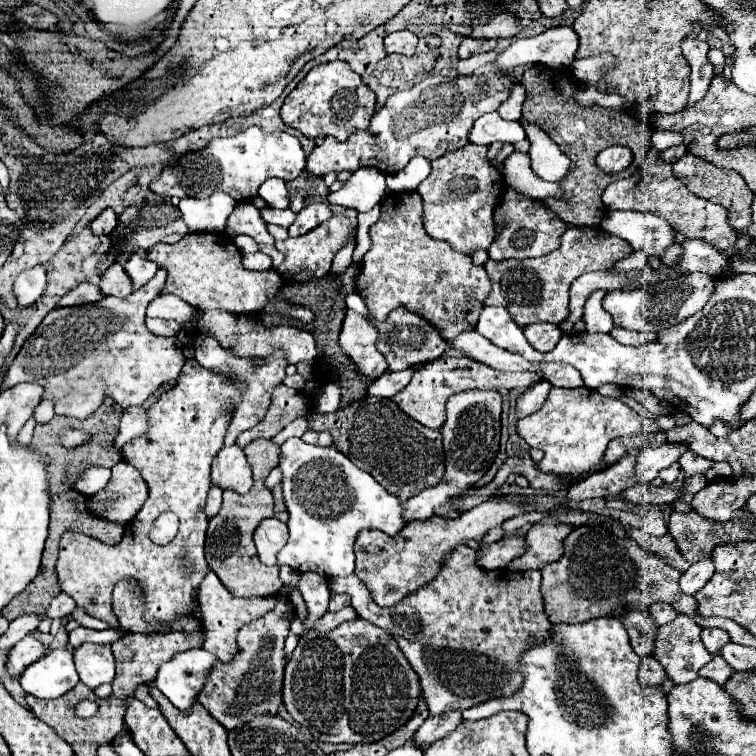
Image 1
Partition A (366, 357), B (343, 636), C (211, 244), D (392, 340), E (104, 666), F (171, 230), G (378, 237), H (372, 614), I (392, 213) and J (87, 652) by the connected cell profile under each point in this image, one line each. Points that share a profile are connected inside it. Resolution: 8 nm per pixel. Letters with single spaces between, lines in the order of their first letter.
A
B
C
D
E J
F
G I
H

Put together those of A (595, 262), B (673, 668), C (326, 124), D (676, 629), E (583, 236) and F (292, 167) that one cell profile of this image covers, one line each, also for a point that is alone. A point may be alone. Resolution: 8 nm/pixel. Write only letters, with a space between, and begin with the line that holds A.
A E
B D
C
F

